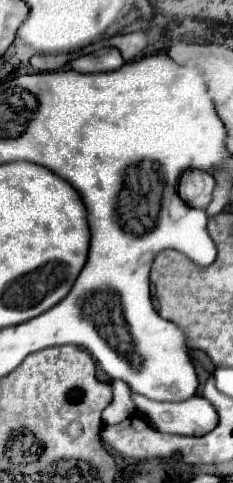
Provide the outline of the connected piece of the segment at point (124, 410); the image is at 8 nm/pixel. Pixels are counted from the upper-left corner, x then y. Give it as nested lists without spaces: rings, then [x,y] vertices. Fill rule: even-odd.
[[[116,380],[110,384],[112,386],[112,394],[114,394],[114,400],[104,408],[102,412],[102,422],[104,424],[118,424],[126,418],[130,418],[136,410],[134,410],[134,404],[130,400],[130,388],[124,386],[124,382]]]

